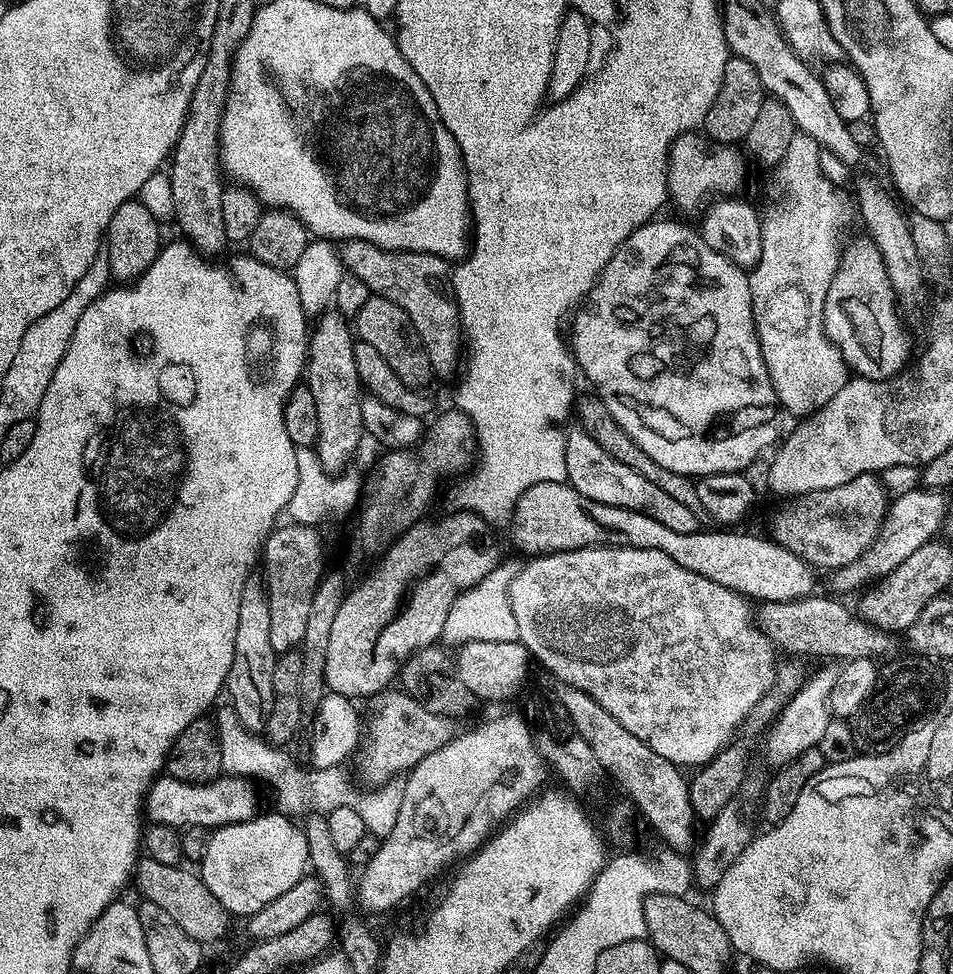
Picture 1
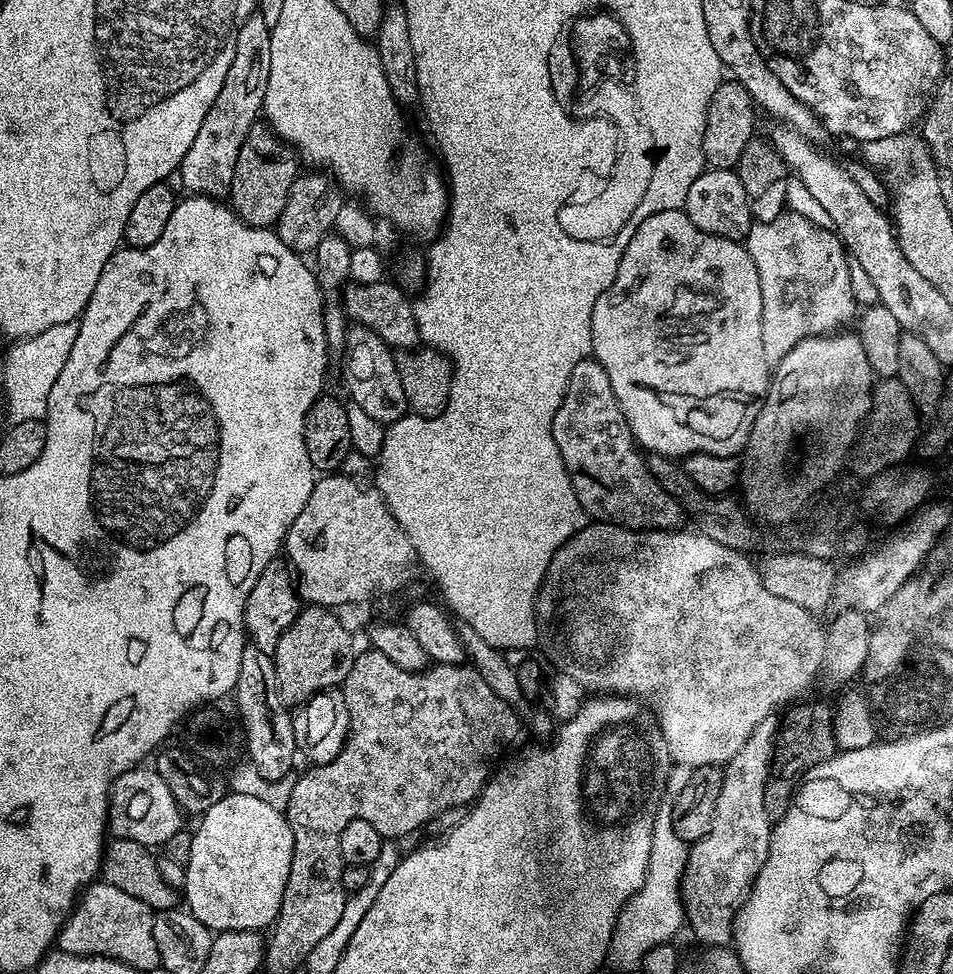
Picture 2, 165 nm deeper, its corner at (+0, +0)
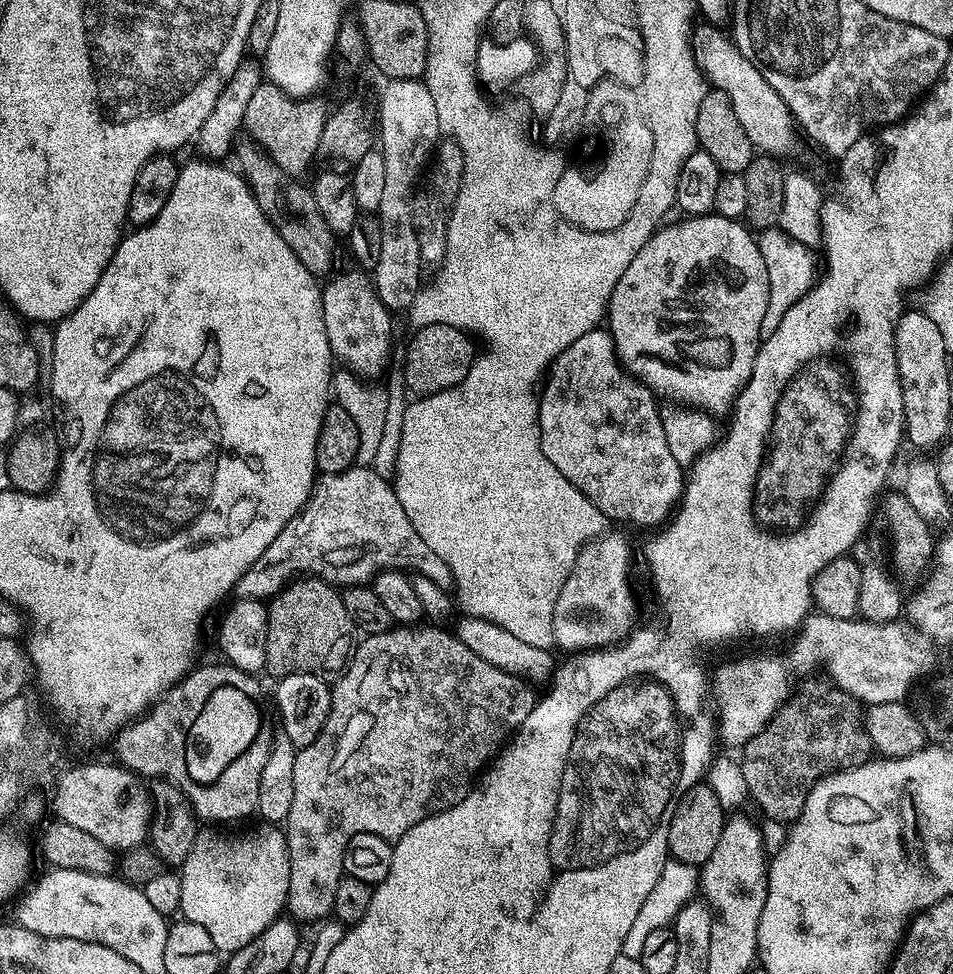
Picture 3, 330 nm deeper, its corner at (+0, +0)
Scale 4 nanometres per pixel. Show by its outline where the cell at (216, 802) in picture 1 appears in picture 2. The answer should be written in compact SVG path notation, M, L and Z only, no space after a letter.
M137 766L122 774L112 783L112 792L108 795L108 828L113 837L121 840L133 840L144 844L150 850L164 845L167 840L174 838L185 827L185 813L178 806L174 794L170 794L170 788L157 772L148 766Z

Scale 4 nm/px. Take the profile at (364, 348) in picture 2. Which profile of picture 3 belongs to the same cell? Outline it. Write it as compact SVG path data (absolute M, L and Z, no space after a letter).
M353 269L323 285L323 322L333 357L344 360L351 371L368 374L366 372L380 371L388 360L393 317L378 298L371 275L363 269Z

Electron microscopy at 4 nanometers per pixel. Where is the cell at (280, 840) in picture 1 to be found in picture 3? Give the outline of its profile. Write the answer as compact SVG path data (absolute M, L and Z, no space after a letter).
M264 826L261 832L252 832L249 836L216 837L212 832L201 831L186 862L179 865L178 875L182 882L180 912L183 919L202 926L202 930L210 934L214 946L222 954L237 952L242 950L242 946L246 946L246 942L254 942L254 938L262 934L266 926L281 919L285 911L290 890L287 835L276 826Z

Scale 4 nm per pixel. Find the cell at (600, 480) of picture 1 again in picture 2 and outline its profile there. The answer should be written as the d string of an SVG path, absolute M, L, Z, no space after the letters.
M595 358L578 362L568 379L562 402L552 419L552 437L572 479L572 489L592 518L603 518L637 530L681 527L680 503L650 474L646 456L628 429L606 370Z

